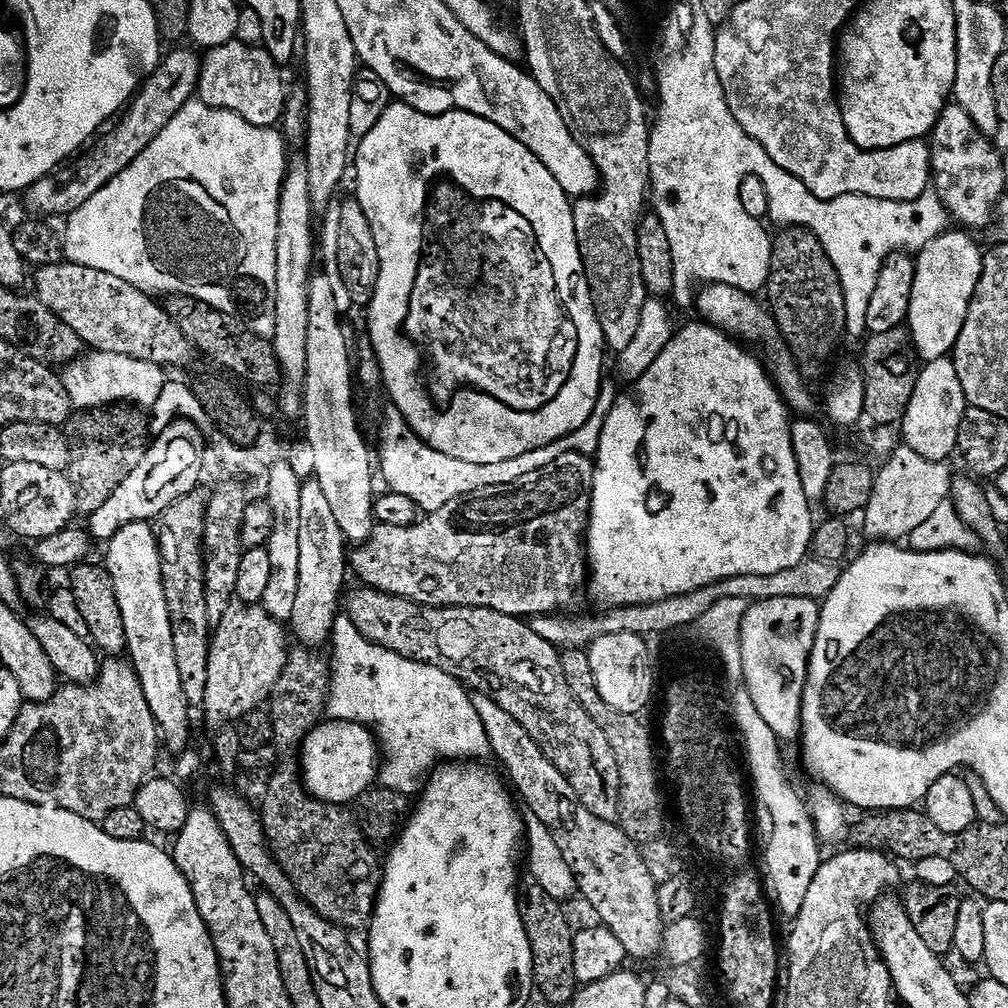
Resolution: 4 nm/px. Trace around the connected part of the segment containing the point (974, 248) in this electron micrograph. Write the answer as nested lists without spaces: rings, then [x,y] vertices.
[[[962,230],[946,231],[915,257],[916,273],[906,327],[912,333],[917,353],[944,356],[953,351],[952,335],[964,324],[982,263],[982,248],[968,236],[971,235]]]

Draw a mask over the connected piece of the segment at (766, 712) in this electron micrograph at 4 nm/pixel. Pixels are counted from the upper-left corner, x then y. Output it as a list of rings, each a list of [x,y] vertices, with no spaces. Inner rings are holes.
[[[770,598],[749,603],[742,618],[740,642],[742,650],[742,683],[748,688],[754,707],[766,725],[776,735],[777,741],[792,740],[801,735],[800,715],[804,709],[804,687],[808,684],[808,663],[814,650],[816,631],[820,621],[821,605],[810,598]]]

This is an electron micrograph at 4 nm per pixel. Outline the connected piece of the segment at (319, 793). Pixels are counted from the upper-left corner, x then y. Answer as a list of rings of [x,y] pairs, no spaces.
[[[329,719],[327,722],[321,722],[313,728],[312,733],[306,739],[304,739],[302,747],[298,752],[298,764],[302,769],[302,783],[317,800],[324,800],[328,804],[338,804],[341,806],[351,805],[354,801],[361,796],[362,793],[367,792],[369,788],[373,787],[377,783],[376,772],[378,776],[378,764],[376,768],[376,756],[378,760],[378,743],[375,735],[369,729],[365,728],[363,724],[351,724],[345,720],[333,720]]]

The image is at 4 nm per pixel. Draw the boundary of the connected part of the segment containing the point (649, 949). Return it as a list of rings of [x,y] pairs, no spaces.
[[[473,695],[472,702],[475,710],[478,710],[479,717],[482,718],[482,725],[486,728],[486,734],[492,747],[492,756],[500,759],[507,783],[514,789],[515,795],[519,797],[522,804],[522,799],[524,799],[523,807],[536,816],[552,834],[560,853],[575,876],[579,895],[582,898],[584,896],[592,906],[601,919],[599,921],[603,927],[610,929],[611,933],[618,938],[618,942],[622,943],[627,957],[631,959],[632,957],[648,958],[654,953],[658,954],[662,948],[664,931],[664,923],[657,905],[658,886],[645,866],[643,855],[625,833],[623,827],[607,820],[594,818],[588,813],[586,806],[582,806],[582,802],[574,794],[570,782],[560,773],[558,766],[554,766],[554,762],[550,762],[550,758],[542,754],[538,742],[534,742],[530,734],[526,734],[526,726],[522,726],[518,718],[506,714],[506,710],[502,710],[502,706],[498,706],[498,702],[494,702],[488,696]]]

